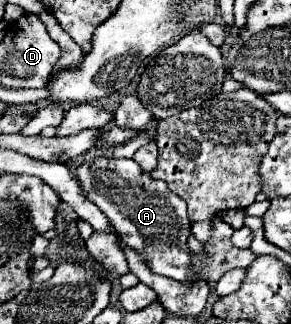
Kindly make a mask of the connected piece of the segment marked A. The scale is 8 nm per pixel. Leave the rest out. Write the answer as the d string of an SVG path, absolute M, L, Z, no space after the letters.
M105 155L83 161L73 175L79 181L83 195L107 215L121 241L137 249L141 257L149 261L153 273L189 283L193 265L191 251L187 247L187 239L191 235L187 203L179 195L171 193L165 181L153 179L151 173L143 171L131 159L109 159Z

